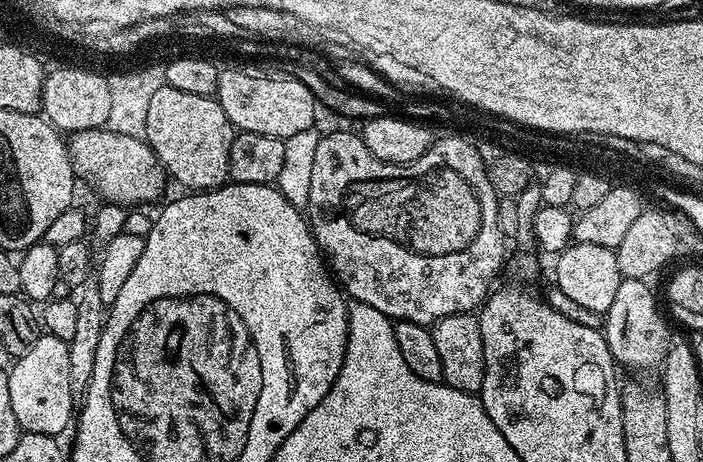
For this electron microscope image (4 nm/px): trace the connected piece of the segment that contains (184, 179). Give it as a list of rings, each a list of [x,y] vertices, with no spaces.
[[[168,83],[151,95],[143,139],[154,150],[165,173],[184,187],[181,189],[206,192],[228,180],[233,135],[230,118],[226,118],[226,110],[215,95],[188,94]]]

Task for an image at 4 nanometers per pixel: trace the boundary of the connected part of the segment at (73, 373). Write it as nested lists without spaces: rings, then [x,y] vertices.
[[[107,202],[99,205],[100,213],[97,214],[96,220],[94,216],[94,227],[90,232],[90,267],[86,273],[85,280],[72,289],[72,299],[78,306],[77,323],[74,329],[74,335],[68,341],[68,349],[70,350],[70,390],[74,398],[83,397],[87,392],[90,378],[93,377],[95,355],[98,350],[98,341],[101,338],[104,322],[107,315],[107,305],[102,302],[99,293],[99,267],[102,266],[102,254],[104,248],[110,242],[110,238],[114,238],[118,232],[125,231],[128,216],[123,207],[119,204],[109,204]]]

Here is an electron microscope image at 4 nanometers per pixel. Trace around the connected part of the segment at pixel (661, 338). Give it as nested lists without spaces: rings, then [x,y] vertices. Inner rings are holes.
[[[621,279],[618,294],[614,294],[614,302],[610,302],[610,310],[604,316],[604,340],[608,344],[612,359],[621,369],[659,369],[668,354],[668,324],[656,305],[656,296],[648,283],[647,279]]]

